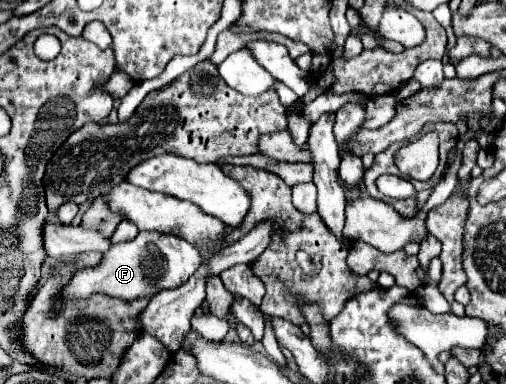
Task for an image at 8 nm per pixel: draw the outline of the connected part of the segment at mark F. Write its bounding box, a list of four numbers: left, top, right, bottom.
[63,232,203,300]

